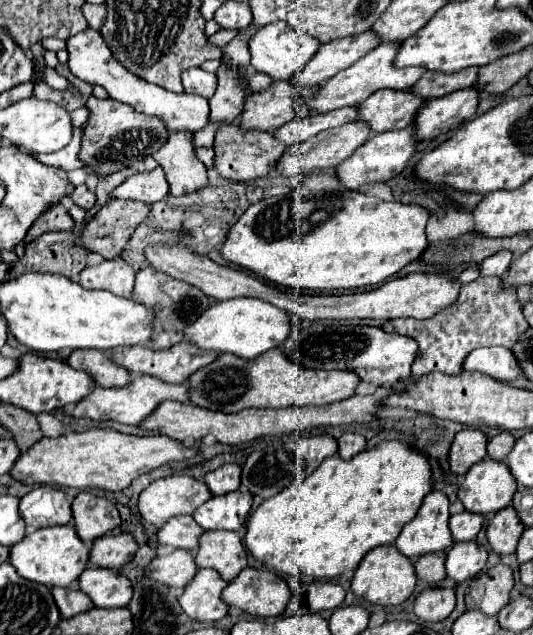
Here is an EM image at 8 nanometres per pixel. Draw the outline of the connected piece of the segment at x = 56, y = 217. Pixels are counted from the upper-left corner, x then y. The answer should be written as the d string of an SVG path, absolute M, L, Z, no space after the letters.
M57 204L53 208L49 208L33 226L31 230L27 232L27 242L47 234L47 232L63 232L63 230L73 230L75 228L75 222L71 220L67 208L63 204Z

